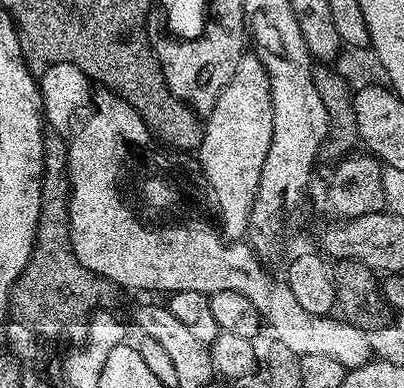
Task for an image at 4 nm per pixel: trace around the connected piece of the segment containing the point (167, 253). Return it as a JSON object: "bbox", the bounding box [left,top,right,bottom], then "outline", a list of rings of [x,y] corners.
{"bbox":[63,92,371,371],"outline":[[[100,92],[94,93],[91,98],[91,108],[93,111],[89,114],[89,119],[76,127],[77,135],[70,137],[67,144],[73,147],[73,158],[64,155],[63,162],[67,167],[67,242],[71,247],[71,253],[79,264],[83,264],[83,268],[87,268],[91,272],[95,272],[100,278],[105,278],[108,282],[122,291],[125,290],[165,290],[164,292],[172,292],[175,290],[186,290],[187,292],[203,292],[211,295],[215,292],[240,292],[243,296],[247,296],[247,300],[251,300],[251,304],[255,304],[255,308],[261,313],[261,321],[266,327],[273,329],[272,337],[279,344],[291,348],[291,352],[295,352],[301,356],[328,356],[330,360],[339,360],[339,364],[343,364],[346,371],[353,370],[357,366],[365,366],[371,360],[369,354],[369,338],[370,335],[352,326],[351,323],[342,320],[337,316],[327,314],[316,314],[315,312],[307,312],[302,306],[296,302],[295,296],[291,292],[291,288],[280,277],[272,278],[267,271],[264,270],[262,259],[258,258],[250,249],[248,241],[245,240],[226,240],[224,237],[214,237],[211,230],[207,230],[204,226],[185,226],[185,230],[165,230],[165,234],[149,234],[149,230],[141,230],[141,226],[133,226],[133,222],[129,222],[129,214],[125,214],[125,210],[121,210],[121,206],[117,206],[117,198],[113,198],[113,174],[117,174],[117,158],[121,158],[121,150],[125,150],[125,142],[144,142],[145,132],[148,130],[147,124],[139,116],[139,112],[134,108],[126,109],[125,104],[117,102],[116,98],[108,97]]]}

